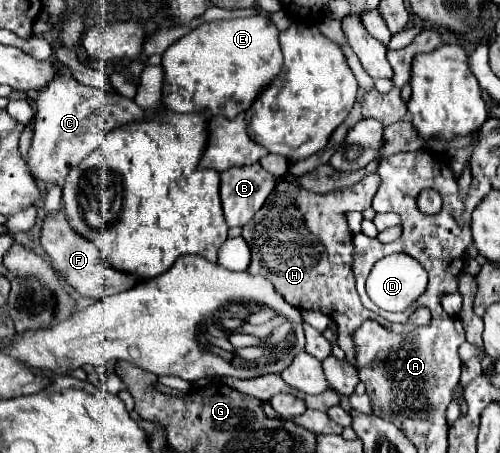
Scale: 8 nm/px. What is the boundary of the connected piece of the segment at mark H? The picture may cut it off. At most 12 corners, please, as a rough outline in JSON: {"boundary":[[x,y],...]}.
{"boundary":[[377,173],[327,195],[279,179],[247,225],[249,273],[301,311],[353,333],[375,319],[351,271],[345,213],[367,209]]}

